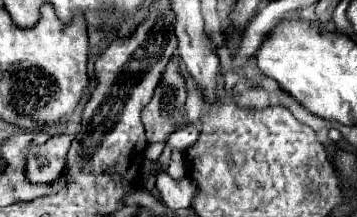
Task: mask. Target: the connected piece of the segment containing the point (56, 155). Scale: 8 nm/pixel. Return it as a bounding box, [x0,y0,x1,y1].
[25,134,73,184]

